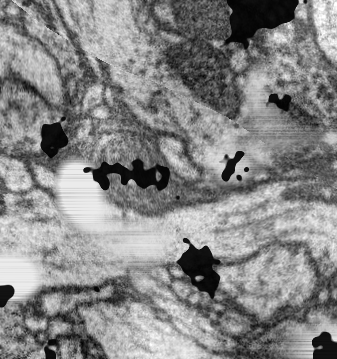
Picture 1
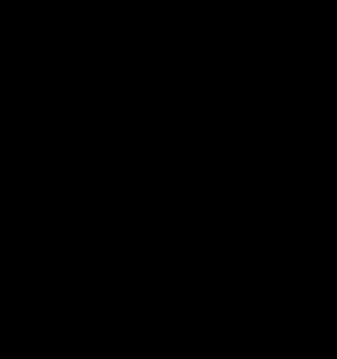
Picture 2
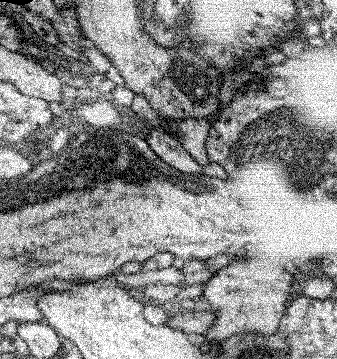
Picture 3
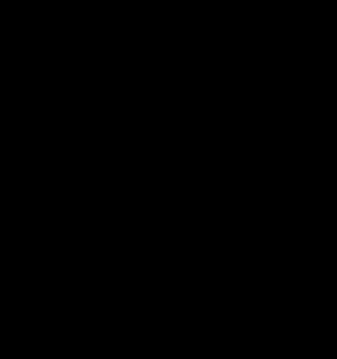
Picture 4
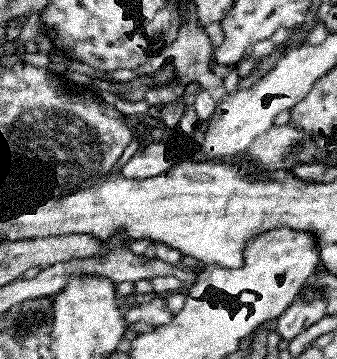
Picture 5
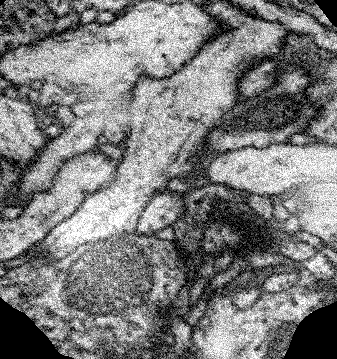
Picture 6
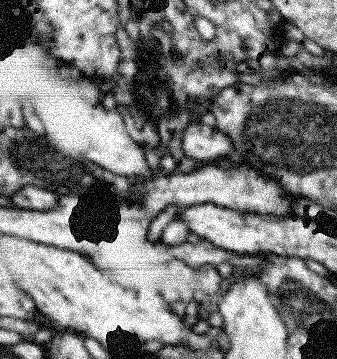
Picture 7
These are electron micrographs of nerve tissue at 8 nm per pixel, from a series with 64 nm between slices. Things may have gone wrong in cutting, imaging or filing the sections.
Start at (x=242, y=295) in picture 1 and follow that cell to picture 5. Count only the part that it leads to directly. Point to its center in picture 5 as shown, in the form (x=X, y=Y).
(x=86, y=328)

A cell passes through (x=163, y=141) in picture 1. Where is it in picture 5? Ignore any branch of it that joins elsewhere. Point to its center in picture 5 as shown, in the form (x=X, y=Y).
(x=145, y=163)

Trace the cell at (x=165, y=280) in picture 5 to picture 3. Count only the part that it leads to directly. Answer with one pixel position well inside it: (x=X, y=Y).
(x=161, y=296)

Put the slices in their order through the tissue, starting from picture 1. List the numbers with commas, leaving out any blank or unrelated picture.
1, 3, 5, 6, 7

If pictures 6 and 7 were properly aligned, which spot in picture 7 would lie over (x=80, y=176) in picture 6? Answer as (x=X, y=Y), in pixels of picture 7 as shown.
(x=232, y=233)

